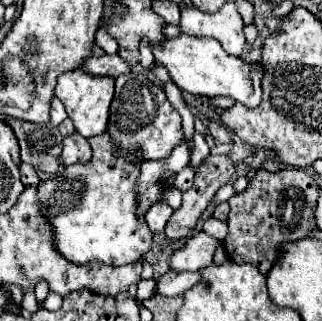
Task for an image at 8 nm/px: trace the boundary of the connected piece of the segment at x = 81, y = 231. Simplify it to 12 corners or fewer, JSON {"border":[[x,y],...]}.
{"border":[[140,153],[92,159],[40,183],[56,249],[128,265],[152,247],[138,215]]}

